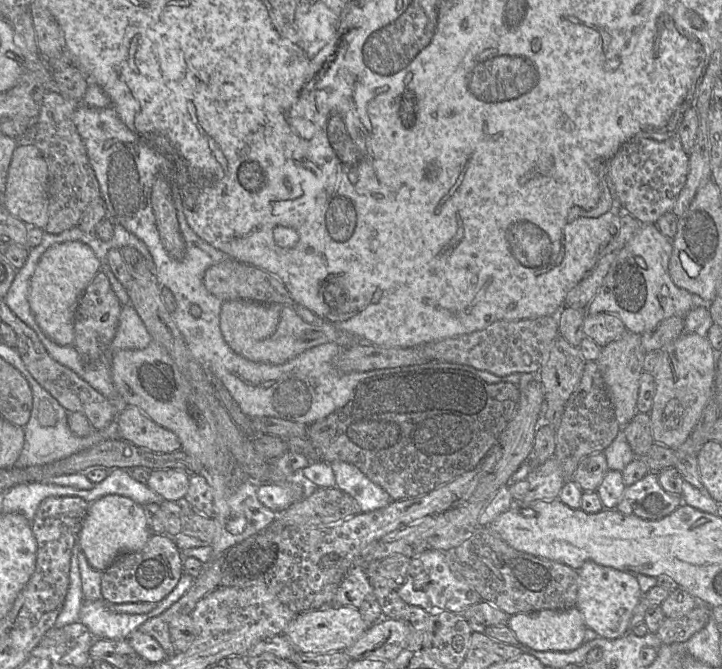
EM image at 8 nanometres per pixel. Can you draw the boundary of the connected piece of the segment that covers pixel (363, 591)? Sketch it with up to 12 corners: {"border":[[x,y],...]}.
{"border":[[355,564],[335,593],[333,605],[360,608],[374,588]]}

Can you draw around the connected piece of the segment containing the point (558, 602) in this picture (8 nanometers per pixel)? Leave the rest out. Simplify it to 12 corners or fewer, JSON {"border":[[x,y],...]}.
{"border":[[478,527],[445,552],[509,615],[576,607],[578,572]]}

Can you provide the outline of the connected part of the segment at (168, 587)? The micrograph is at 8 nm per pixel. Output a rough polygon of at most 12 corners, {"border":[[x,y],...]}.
{"border":[[169,536],[102,572],[107,603],[158,603],[183,574]]}

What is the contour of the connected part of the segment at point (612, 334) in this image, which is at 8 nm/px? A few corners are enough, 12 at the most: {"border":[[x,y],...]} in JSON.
{"border":[[586,313],[583,332],[601,348],[628,332],[615,313]]}

